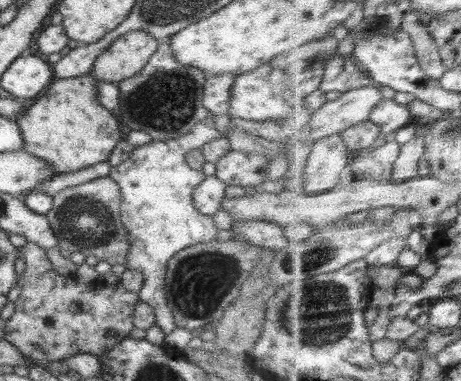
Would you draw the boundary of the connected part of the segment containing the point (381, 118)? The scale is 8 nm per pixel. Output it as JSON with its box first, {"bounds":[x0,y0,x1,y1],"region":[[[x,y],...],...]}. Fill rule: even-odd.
{"bounds":[370,99,414,137],"region":[[[383,99],[371,112],[370,120],[383,129],[382,136],[385,137],[414,124],[408,104],[397,103],[394,99]]]}

